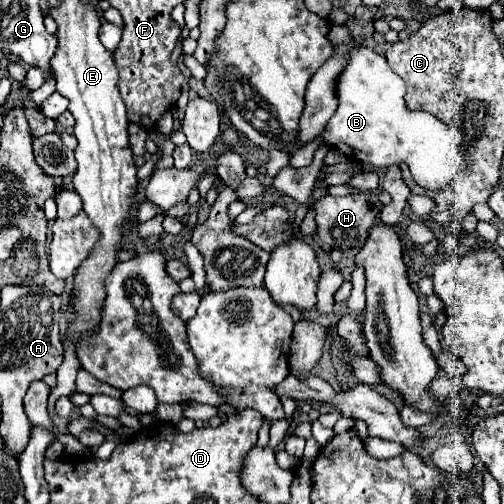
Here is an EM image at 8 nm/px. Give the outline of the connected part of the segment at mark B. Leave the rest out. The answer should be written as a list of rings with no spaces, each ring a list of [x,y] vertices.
[[[358,48],[354,56],[350,58],[350,64],[344,68],[344,72],[338,78],[338,110],[326,124],[324,132],[324,142],[338,148],[340,152],[346,154],[346,158],[354,158],[362,164],[370,164],[376,168],[390,168],[398,166],[400,162],[406,162],[410,166],[410,172],[414,174],[414,180],[428,190],[442,188],[448,184],[456,174],[462,164],[462,154],[460,154],[460,136],[458,128],[450,128],[442,124],[436,116],[428,112],[412,112],[406,108],[406,84],[404,80],[392,72],[388,66],[386,58],[376,54],[370,48]]]

